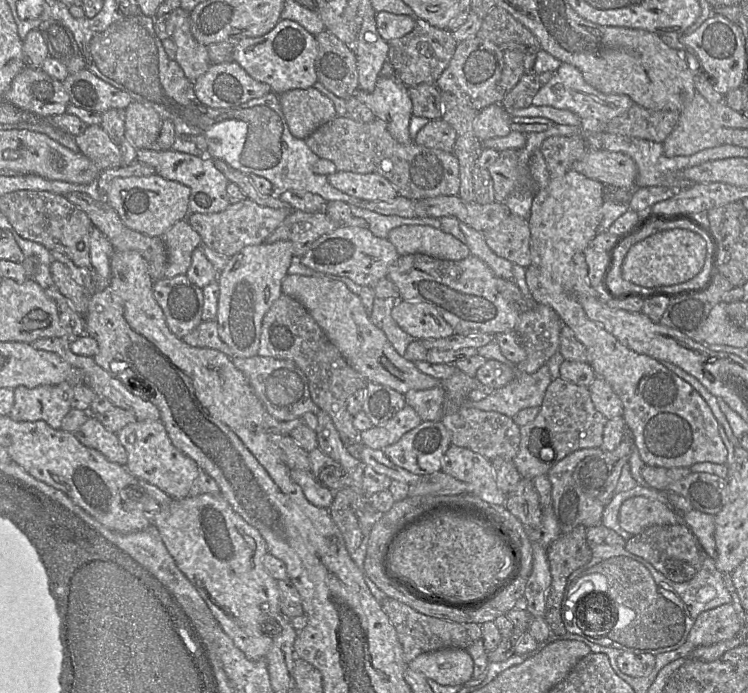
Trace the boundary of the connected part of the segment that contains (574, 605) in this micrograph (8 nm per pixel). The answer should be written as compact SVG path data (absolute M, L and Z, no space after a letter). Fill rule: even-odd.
M603 543L592 548L591 560L570 576L563 599L564 625L567 632L585 637L592 643L622 651L657 656L681 647L700 613L729 603L732 604L732 597L725 587L723 573L716 568L715 561L711 557L705 558L701 569L690 581L675 583L645 559L628 552L624 546ZM596 594L604 596L605 599L596 597ZM592 600L599 600L604 607L588 604ZM590 607L600 611L596 619L599 620L598 623L584 617L584 610Z

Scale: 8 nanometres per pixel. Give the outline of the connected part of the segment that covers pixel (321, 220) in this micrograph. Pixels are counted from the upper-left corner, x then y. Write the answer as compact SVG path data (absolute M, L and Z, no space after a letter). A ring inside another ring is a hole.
M293 210L264 243L290 241L293 256L301 258L318 238L339 227L340 225L333 221L325 211L308 213Z

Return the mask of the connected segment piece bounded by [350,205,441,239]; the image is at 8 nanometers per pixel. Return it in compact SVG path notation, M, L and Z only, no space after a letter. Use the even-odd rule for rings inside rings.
M352 205L350 207L352 215L366 220L370 231L379 238L388 238L388 235L392 229L402 225L431 226L436 229L441 229L440 218L404 218L400 216L382 215L377 212L358 207L356 205Z

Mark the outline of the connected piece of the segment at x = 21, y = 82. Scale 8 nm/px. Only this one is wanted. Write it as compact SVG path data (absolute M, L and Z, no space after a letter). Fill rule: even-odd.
M25 67L13 79L4 99L41 118L66 113L70 98L63 83L42 69Z

